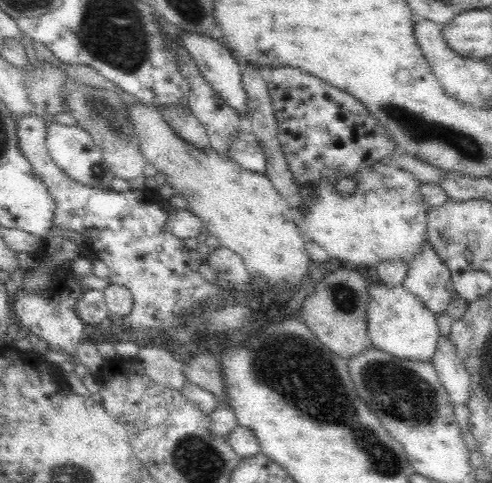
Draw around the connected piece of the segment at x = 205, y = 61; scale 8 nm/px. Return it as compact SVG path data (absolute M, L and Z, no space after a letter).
M181 30L178 34L183 47L191 54L193 61L197 64L203 77L210 83L210 86L219 94L228 106L235 108L240 117L243 117L244 106L246 106L246 91L242 87L240 68L236 59L232 57L228 48L218 40L211 36L202 36L193 32L184 32Z

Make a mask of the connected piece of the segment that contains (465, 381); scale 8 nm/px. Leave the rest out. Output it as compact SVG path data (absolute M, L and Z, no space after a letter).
M439 337L431 363L437 371L442 387L448 392L451 403L468 402L471 393L471 377L451 339Z

